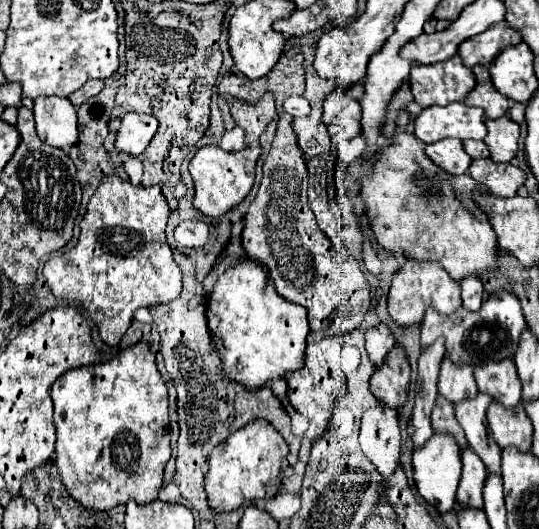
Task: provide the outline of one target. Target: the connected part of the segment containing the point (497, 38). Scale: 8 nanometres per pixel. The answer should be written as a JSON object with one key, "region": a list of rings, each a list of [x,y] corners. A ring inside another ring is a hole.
{"region":[[[496,23],[492,29],[486,29],[480,33],[480,37],[470,37],[460,45],[458,55],[462,57],[466,67],[474,65],[488,65],[500,51],[502,47],[518,45],[522,41],[520,33],[510,29],[506,23]]]}

